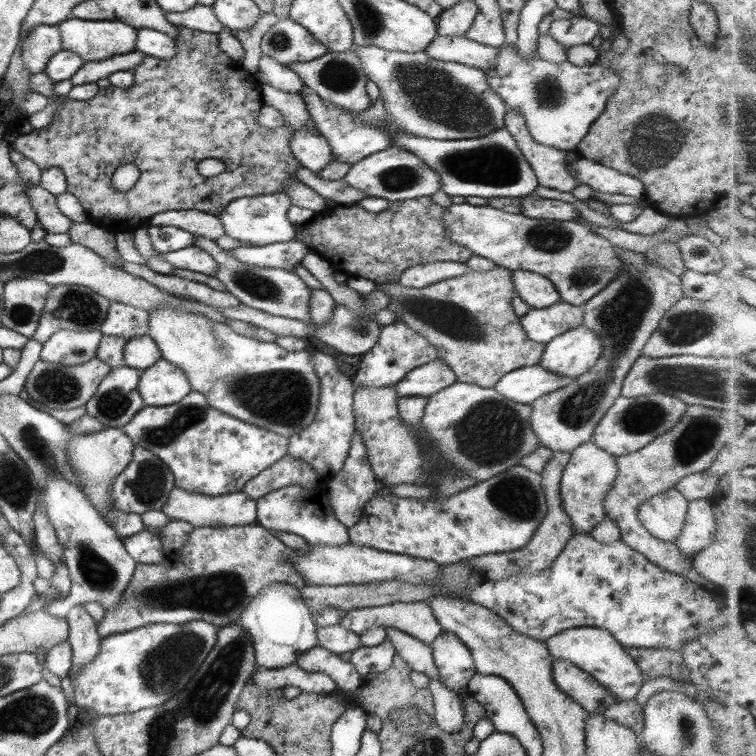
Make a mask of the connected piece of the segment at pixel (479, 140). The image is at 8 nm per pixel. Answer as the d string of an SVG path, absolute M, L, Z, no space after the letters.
M497 128L487 136L461 140L435 140L395 132L391 145L411 152L439 175L439 189L451 196L479 198L523 198L537 188L538 182L529 163L524 159L515 139L505 128Z

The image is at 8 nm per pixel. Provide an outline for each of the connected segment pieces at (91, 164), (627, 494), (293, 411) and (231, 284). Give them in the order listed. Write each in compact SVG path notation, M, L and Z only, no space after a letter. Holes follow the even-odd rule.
M175 24L175 29L177 29L177 34L171 37L171 39L175 41L175 54L173 54L171 58L167 58L167 60L143 56L143 60L135 65L135 68L131 71L133 74L133 84L131 84L129 88L115 88L111 85L106 88L98 88L95 96L92 96L86 101L69 99L67 96L59 98L61 101L59 101L59 105L55 107L53 119L49 121L47 127L31 129L31 132L25 133L24 135L19 134L11 143L13 149L35 163L37 167L41 169L41 172L49 167L59 168L61 173L65 175L66 191L75 196L79 204L83 207L83 210L90 216L92 222L99 224L107 232L113 234L133 232L134 229L147 222L148 218L151 218L151 216L158 212L195 209L218 217L222 206L229 204L231 200L235 200L239 197L279 194L281 186L283 186L287 180L296 180L295 170L299 168L300 164L293 156L293 153L291 153L291 147L289 147L289 138L291 138L291 135L294 133L293 128L289 127L289 125L281 125L274 129L267 129L257 123L257 112L259 112L259 108L261 108L263 104L261 98L262 85L246 72L239 63L235 64L224 52L219 50L217 34L199 32L198 30L191 30L185 26L177 26L177 24ZM205 158L220 160L224 166L223 172L209 179L201 176L196 166L199 160L205 160ZM131 162L139 169L139 176L137 176L135 184L131 186L131 190L127 190L127 192L117 192L117 190L111 186L111 175L113 175L113 171L115 171L119 165L125 165L125 163Z
M687 405L686 412L667 433L655 437L642 449L615 457L617 474L602 505L606 518L617 525L620 540L655 566L688 579L695 578L692 562L684 558L674 542L661 541L651 536L637 520L637 509L647 498L673 489L675 482L683 476L707 470L725 441L742 438L749 424L751 422L739 412Z
M162 306L147 314L147 335L155 342L162 359L183 371L190 389L203 395L209 407L287 438L313 422L319 379L309 352L287 352L274 342L236 334L225 324L184 312L182 308Z
M193 236L193 246L200 248L213 257L216 272L212 277L217 278L225 291L233 295L234 299L241 305L270 316L281 316L285 319L299 320L311 324L309 317L311 289L293 272L285 271L283 268L259 268L259 266L241 264L229 252L225 252L225 250L217 246L215 241L205 237Z

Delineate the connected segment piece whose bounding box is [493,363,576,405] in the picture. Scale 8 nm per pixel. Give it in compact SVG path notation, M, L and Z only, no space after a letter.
M537 363L507 372L497 380L493 389L507 400L530 405L541 395L563 388L575 379L575 377L555 375Z

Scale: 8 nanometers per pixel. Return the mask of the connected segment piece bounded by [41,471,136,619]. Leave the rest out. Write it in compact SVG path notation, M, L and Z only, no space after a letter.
M49 471L49 477L43 482L45 518L51 522L55 536L61 544L62 562L67 566L71 586L69 594L62 601L45 606L45 612L57 619L65 619L67 611L79 603L95 601L104 611L117 607L127 583L133 576L136 562L124 550L122 538L104 521L102 516L91 506L91 502L75 484L57 477Z

